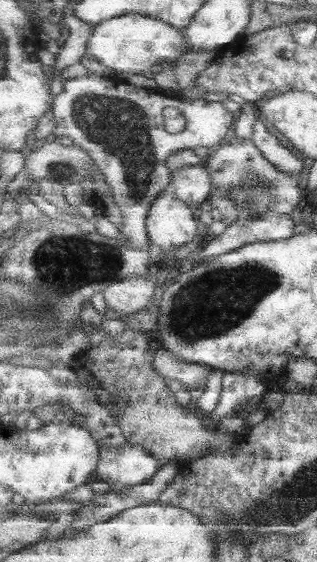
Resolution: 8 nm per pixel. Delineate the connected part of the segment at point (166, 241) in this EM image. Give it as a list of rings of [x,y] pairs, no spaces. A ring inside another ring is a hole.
[[[171,185],[155,201],[154,208],[147,217],[149,242],[160,247],[164,253],[193,242],[199,235],[197,226],[199,224],[193,216],[191,206],[175,196]]]

